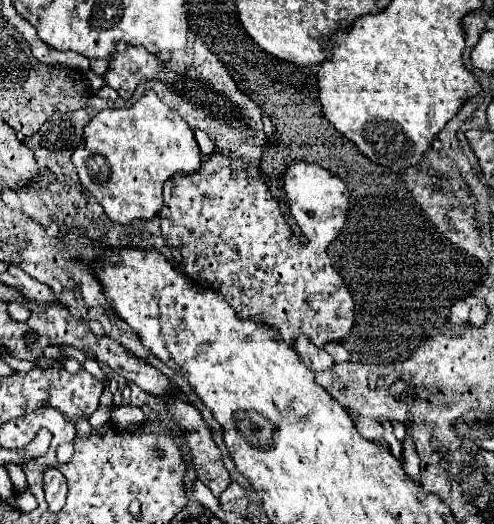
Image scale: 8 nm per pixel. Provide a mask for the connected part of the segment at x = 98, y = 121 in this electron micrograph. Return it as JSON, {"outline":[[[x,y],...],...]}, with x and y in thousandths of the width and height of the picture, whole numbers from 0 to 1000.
{"outline":[[[308,172],[255,210],[206,210],[170,244],[170,275],[146,298],[166,355],[239,427],[304,420],[328,397],[328,355],[352,332],[401,328],[405,282],[381,237]]]}

